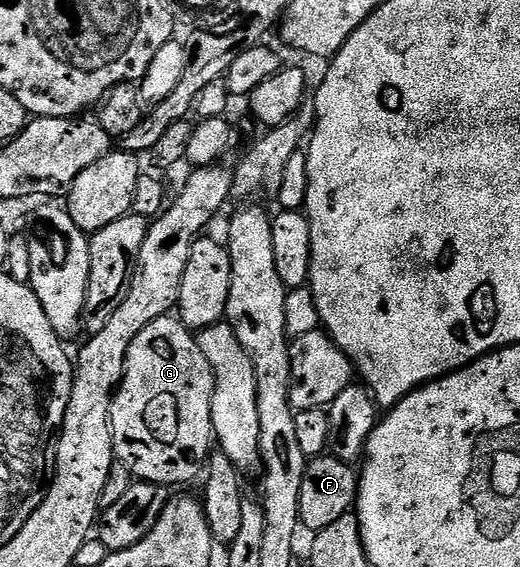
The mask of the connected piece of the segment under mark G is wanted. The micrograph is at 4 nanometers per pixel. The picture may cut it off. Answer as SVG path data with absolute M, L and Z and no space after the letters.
M175 316L159 317L137 335L134 343L130 343L130 351L124 360L124 378L112 398L110 424L115 460L130 470L133 478L153 481L155 485L173 487L183 481L192 481L196 476L199 478L214 445L213 395L214 375L210 363L206 363L206 355L202 355L198 347L193 330L187 329Z

